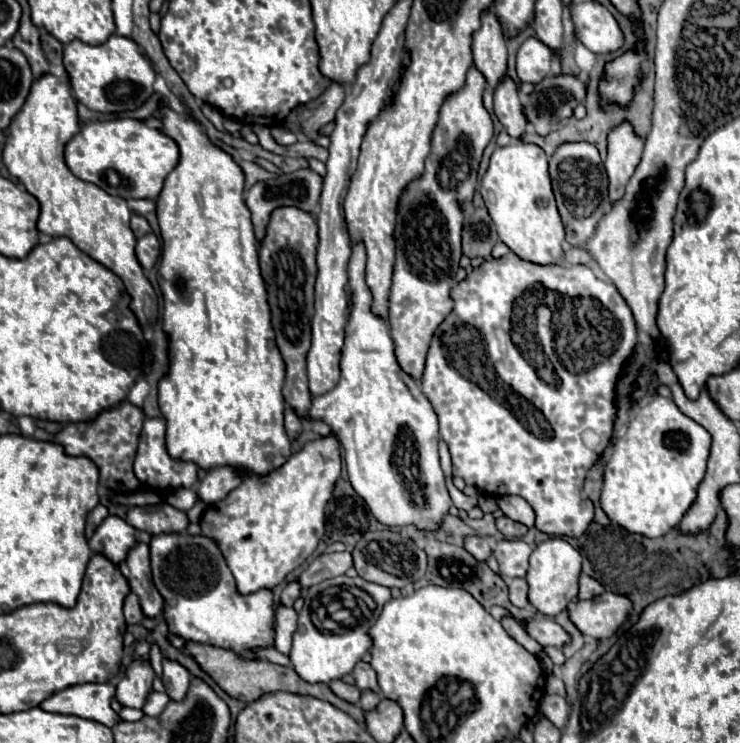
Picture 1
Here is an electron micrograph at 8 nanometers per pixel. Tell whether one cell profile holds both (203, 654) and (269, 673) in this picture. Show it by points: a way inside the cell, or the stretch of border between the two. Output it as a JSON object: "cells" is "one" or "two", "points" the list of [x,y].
{"cells":"one","points":[[236,671]]}

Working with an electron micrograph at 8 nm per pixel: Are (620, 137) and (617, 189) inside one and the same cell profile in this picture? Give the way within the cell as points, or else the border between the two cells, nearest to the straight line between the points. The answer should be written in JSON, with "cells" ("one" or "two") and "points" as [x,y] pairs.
{"cells":"one","points":[[613,163]]}

